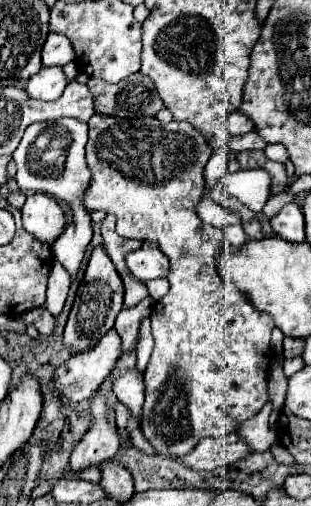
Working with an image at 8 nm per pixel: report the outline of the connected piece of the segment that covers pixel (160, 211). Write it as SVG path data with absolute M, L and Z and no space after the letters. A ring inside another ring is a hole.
M94 114L88 128L90 140L86 144L86 158L92 170L92 182L84 196L84 206L88 212L102 210L114 214L116 232L120 236L158 242L158 248L170 260L170 292L152 306L151 314L160 314L160 318L150 316L154 350L144 374L146 398L140 430L156 454L180 458L190 454L200 438L226 436L260 412L268 400L268 368L272 358L268 348L274 322L268 312L256 310L232 282L220 278L216 260L226 244L224 232L206 226L196 212L206 188L204 166L212 154L206 138L190 126L190 122L172 120L170 124L162 124L152 116L126 120Z

